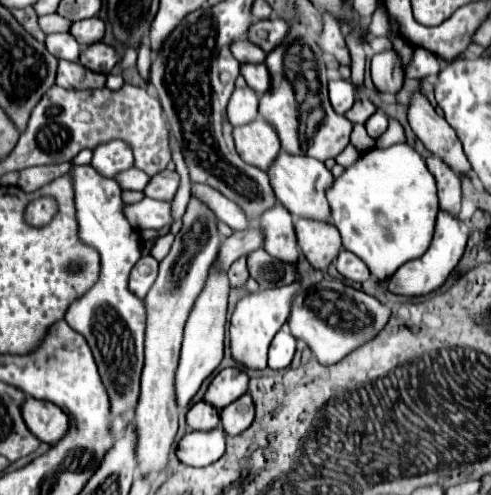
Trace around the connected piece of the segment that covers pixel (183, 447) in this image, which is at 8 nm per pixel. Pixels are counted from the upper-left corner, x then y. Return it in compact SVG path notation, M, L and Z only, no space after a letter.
M220 427L212 431L188 431L176 449L178 461L190 467L206 467L226 451L226 435Z

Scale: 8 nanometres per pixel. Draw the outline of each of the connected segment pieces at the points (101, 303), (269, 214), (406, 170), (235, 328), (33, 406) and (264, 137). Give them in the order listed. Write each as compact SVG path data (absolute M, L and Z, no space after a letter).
M72 165L70 175L76 185L74 201L80 225L80 239L98 249L102 257L102 271L98 283L84 297L80 297L74 307L68 309L66 323L70 323L88 341L110 397L112 415L134 413L140 395L140 373L144 367L146 315L142 299L128 291L128 275L134 263L140 259L140 235L122 215L122 189L114 183L114 179L92 171L90 165Z
M278 203L276 207L268 209L262 219L260 225L264 229L264 249L290 265L298 263L300 257L300 249L296 243L296 235L294 235L294 225L292 225L292 215Z
M406 143L388 149L366 151L356 165L348 167L334 181L334 187L328 189L328 201L332 209L332 221L342 235L342 245L358 255L368 265L370 275L378 281L390 279L398 267L412 259L418 259L432 241L438 215L436 181L432 179L432 173L428 171L424 159Z
M296 283L276 289L262 289L238 301L230 319L230 353L236 363L244 365L246 369L266 369L270 341L280 331L280 327L288 321L290 315L288 301L296 289L298 289Z
M26 397L22 403L22 417L26 427L48 445L54 445L68 431L68 417L50 401Z
M260 117L248 127L236 127L234 141L238 155L248 165L254 165L262 171L268 171L280 153L280 141L274 127Z

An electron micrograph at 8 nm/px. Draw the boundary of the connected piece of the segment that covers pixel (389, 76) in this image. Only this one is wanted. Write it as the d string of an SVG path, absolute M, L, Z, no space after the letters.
M394 49L372 57L372 81L378 93L396 95L402 89L404 75L400 69L400 59Z

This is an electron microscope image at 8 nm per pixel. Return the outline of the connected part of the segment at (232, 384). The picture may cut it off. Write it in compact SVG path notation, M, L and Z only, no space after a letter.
M222 369L208 385L202 401L210 403L214 409L222 411L226 405L230 405L232 401L242 397L246 391L248 391L246 373L242 373L238 369Z

